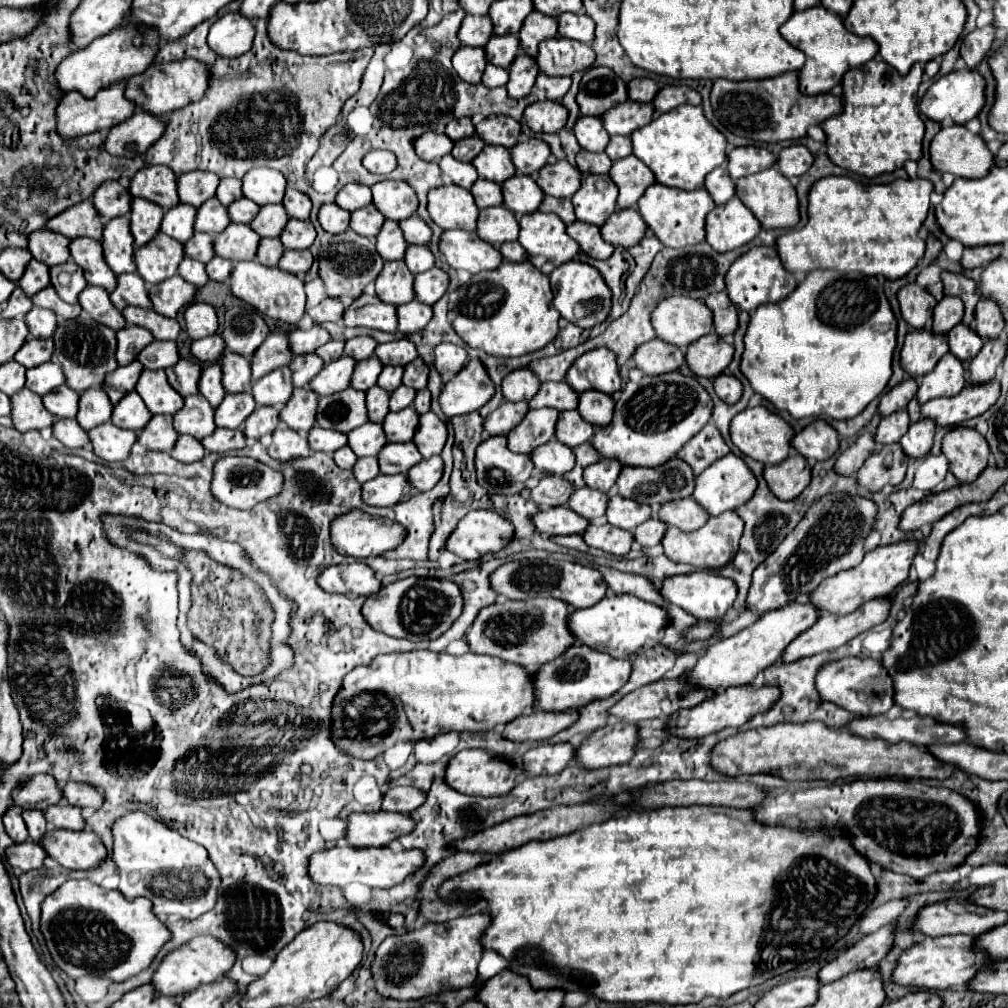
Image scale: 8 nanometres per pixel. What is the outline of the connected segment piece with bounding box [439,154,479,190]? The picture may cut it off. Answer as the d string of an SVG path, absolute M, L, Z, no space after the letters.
M447 154L447 156L443 156L441 160L439 160L439 168L441 168L441 172L443 174L447 174L451 180L453 180L453 184L457 184L457 186L461 186L461 188L471 188L473 186L473 182L479 178L477 174L475 174L475 168L471 168L471 164L465 164L465 162L459 162L459 160L455 160L451 154Z

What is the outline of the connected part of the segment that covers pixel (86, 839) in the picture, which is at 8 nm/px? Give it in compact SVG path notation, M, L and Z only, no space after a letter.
M51 830L39 840L39 844L43 844L49 858L69 870L93 868L107 856L103 842L91 830Z

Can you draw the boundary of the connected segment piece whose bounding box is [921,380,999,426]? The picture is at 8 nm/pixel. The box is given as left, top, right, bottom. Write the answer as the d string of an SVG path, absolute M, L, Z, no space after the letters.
M999 382L983 386L965 386L957 396L935 398L921 406L921 418L933 420L937 426L957 426L965 420L981 416L999 398Z

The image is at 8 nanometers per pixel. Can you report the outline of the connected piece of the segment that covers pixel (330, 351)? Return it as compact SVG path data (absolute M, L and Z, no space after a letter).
M329 340L329 342L327 342L327 344L323 344L321 348L317 348L317 350L315 350L315 354L317 354L325 364L329 364L329 362L337 360L339 356L343 356L343 344L345 344L345 342Z

